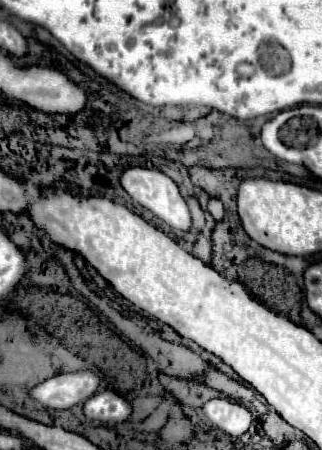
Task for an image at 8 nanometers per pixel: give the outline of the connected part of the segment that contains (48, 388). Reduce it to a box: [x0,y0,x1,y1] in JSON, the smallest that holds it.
[28,370,98,410]

